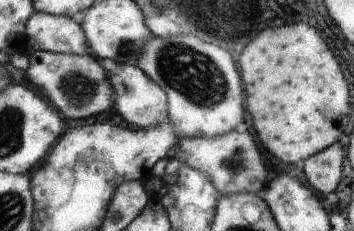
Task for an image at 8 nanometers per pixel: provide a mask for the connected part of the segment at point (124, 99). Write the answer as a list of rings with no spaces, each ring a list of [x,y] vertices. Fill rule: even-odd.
[[[119,64],[115,72],[111,74],[111,81],[116,96],[114,107],[125,120],[141,130],[153,129],[171,122],[167,89],[158,84],[143,68]]]

